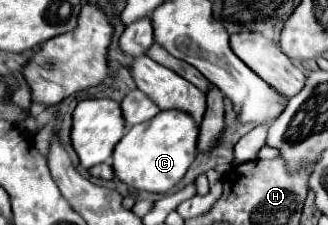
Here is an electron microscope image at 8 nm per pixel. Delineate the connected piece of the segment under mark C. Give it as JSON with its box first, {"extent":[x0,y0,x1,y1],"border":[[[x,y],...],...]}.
{"extent":[112,110,198,192],"border":[[[160,110],[152,120],[132,126],[116,144],[112,154],[112,168],[116,178],[134,190],[168,192],[186,174],[196,158],[198,126],[190,114],[182,110]]]}

